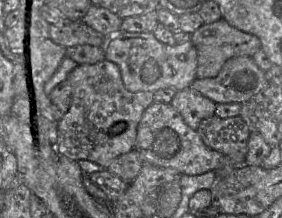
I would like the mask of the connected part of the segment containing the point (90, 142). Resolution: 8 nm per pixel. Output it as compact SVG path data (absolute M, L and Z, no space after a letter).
M106 59L96 64L80 64L67 81L73 86L72 103L59 122L56 149L70 159L90 161L107 169L116 158L135 149L139 124L147 108L155 102L154 93L127 90L118 65Z

